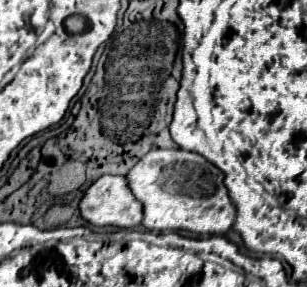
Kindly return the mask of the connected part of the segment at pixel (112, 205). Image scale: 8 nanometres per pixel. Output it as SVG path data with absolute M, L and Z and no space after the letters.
M101 176L79 202L83 220L93 226L135 228L141 224L141 204L125 186L123 176Z

